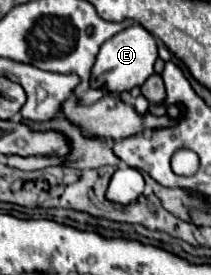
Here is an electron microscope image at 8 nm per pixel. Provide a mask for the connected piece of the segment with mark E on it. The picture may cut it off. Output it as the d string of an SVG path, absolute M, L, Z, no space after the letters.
M133 23L131 27L123 29L115 37L111 37L99 51L97 63L93 67L93 87L105 87L109 93L123 93L131 91L137 85L143 85L149 75L153 75L153 63L157 59L157 41L155 37L141 27L139 23Z

